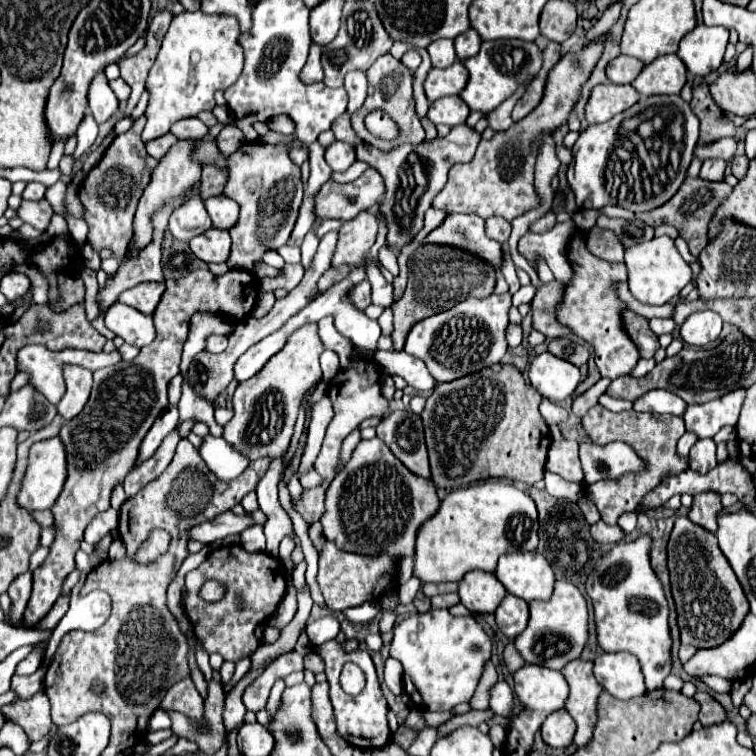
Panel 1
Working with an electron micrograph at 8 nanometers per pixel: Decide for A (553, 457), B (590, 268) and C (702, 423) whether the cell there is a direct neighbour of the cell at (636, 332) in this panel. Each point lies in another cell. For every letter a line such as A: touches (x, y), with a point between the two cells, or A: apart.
A: apart
B: touches (627, 335)
C: apart

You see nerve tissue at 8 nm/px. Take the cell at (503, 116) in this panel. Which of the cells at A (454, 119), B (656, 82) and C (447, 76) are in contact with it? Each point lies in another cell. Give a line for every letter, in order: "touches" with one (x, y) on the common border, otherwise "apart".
A: apart
B: apart
C: apart

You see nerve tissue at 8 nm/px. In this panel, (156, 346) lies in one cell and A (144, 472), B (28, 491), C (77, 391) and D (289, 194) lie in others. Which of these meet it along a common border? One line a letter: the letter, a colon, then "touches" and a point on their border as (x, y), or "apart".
A: touches (125, 475)
B: touches (67, 469)
C: touches (88, 398)
D: touches (240, 269)

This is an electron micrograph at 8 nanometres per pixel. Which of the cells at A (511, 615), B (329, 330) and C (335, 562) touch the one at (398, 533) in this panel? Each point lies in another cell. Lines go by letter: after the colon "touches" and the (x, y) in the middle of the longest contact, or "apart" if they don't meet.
A: apart
B: touches (331, 481)
C: touches (359, 553)

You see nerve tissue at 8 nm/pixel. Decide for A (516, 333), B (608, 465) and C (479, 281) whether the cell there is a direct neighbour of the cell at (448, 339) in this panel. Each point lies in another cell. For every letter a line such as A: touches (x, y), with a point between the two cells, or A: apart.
A: touches (505, 336)
B: apart
C: touches (438, 313)

